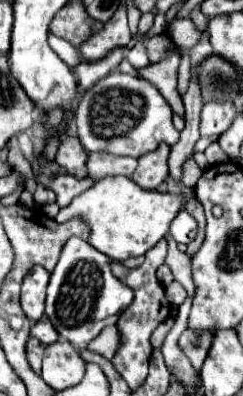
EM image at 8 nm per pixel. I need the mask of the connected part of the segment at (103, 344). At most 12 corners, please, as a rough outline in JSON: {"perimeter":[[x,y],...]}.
{"perimeter":[[107,327],[89,349],[113,359],[121,335],[117,327]]}

